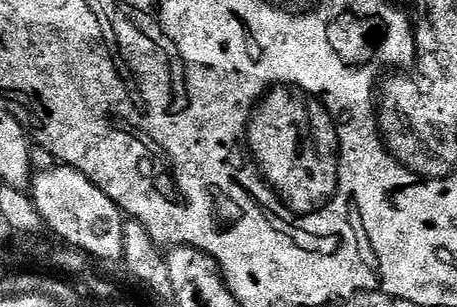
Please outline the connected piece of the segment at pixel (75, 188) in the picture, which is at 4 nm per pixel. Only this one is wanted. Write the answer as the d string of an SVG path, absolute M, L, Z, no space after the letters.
M57 165L47 172L36 172L29 185L29 195L44 226L63 242L97 259L120 260L123 251L125 217L117 204L79 170Z

